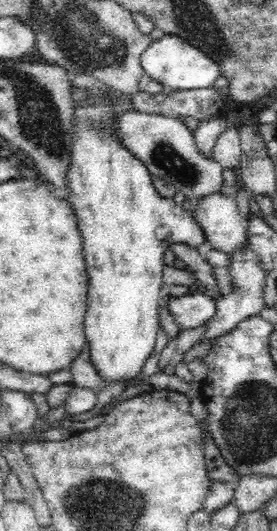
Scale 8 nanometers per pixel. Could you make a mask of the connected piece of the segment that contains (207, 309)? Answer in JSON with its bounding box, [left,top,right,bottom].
[167,291,216,330]

